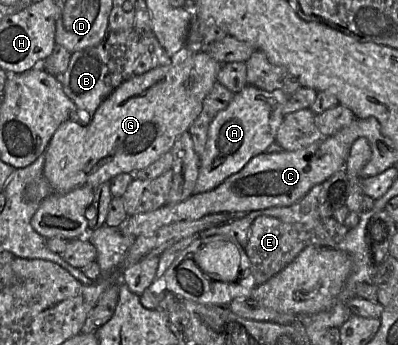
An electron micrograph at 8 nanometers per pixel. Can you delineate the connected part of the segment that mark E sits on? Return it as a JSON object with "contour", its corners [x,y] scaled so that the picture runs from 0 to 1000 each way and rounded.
{"contour":[[[678,626],[646,629],[626,664],[623,701],[613,716],[643,826],[661,823],[704,788],[771,713],[839,719],[864,690],[872,670],[872,658],[837,629],[802,629],[791,641],[766,646],[719,646]]]}

